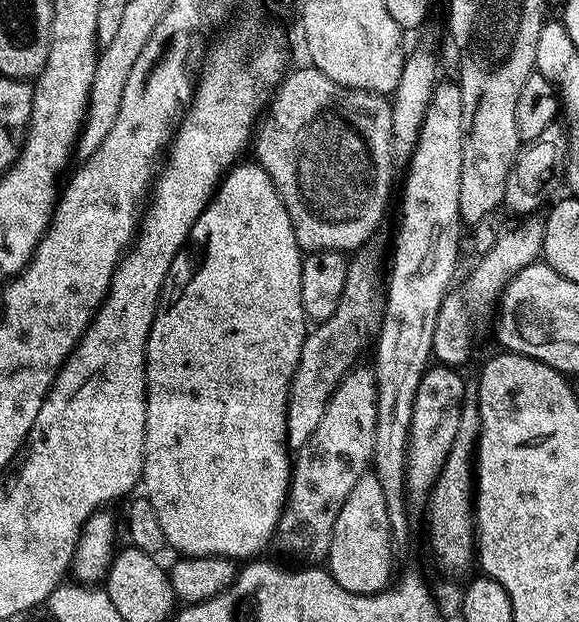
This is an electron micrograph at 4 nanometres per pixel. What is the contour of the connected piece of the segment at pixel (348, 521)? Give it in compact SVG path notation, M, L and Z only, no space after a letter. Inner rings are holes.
M363 475L359 482L355 482L351 494L347 494L347 502L343 502L339 518L335 518L327 571L339 586L343 586L343 590L351 590L356 596L371 596L386 591L389 575L393 572L393 559L395 553L383 490L373 475Z

